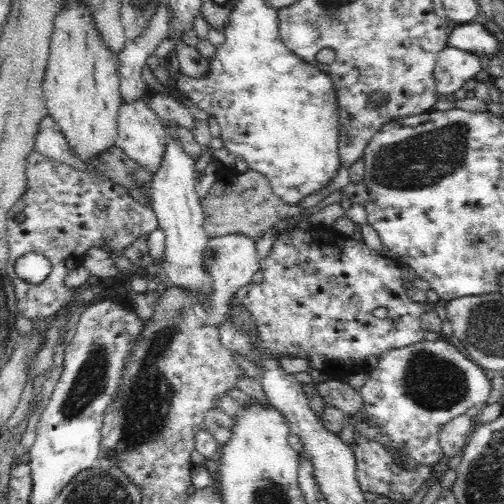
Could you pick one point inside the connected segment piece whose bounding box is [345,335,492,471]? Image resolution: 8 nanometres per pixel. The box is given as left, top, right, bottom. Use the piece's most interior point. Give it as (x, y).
(414, 391)

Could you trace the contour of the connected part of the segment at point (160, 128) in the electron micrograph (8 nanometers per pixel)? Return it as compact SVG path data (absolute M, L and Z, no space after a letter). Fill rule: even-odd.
M137 98L133 101L122 102L118 111L118 128L115 146L121 150L134 162L144 166L149 172L156 174L166 146L168 144L168 135L166 126L162 125L162 121L158 115L149 107L147 98Z

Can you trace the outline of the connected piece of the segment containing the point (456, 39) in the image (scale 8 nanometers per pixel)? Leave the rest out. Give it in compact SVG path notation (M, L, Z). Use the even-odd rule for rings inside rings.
M482 19L468 24L453 24L448 34L448 45L484 59L498 50L498 40L484 27Z

